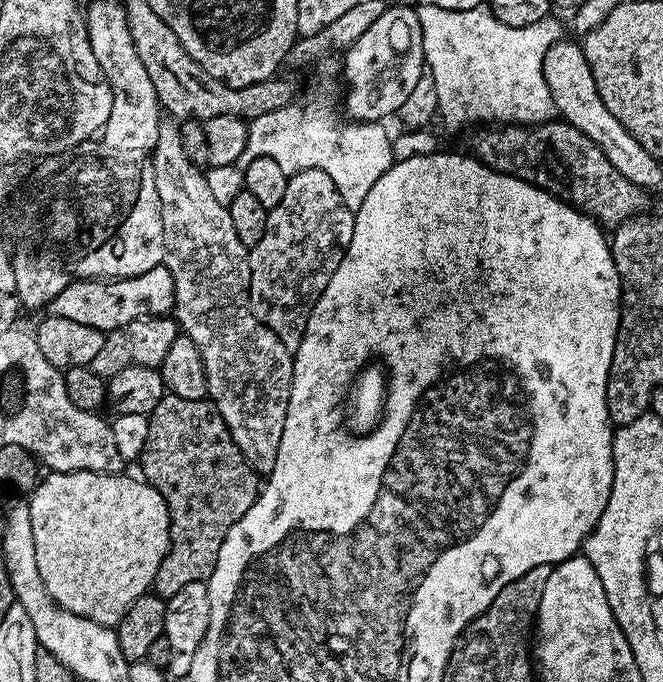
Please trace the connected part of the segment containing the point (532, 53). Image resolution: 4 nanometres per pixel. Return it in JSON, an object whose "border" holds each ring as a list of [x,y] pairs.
{"border":[[[426,2],[416,8],[416,13],[422,26],[424,63],[433,71],[440,120],[444,119],[452,128],[467,129],[479,124],[535,126],[557,119],[556,102],[544,77],[546,54],[550,46],[554,46],[565,35],[563,26],[555,18],[547,18],[521,29],[511,29],[493,18],[472,20],[473,10],[446,10],[442,6],[430,6]]]}

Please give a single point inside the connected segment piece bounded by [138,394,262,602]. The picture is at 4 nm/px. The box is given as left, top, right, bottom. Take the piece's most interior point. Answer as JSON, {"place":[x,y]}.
{"place":[190,457]}

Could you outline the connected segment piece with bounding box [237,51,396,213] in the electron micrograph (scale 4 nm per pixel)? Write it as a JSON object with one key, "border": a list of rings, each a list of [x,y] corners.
{"border":[[[336,51],[322,54],[312,65],[316,90],[312,101],[300,106],[293,102],[281,110],[259,115],[248,125],[246,149],[237,165],[246,167],[262,155],[272,157],[286,175],[302,170],[320,169],[330,175],[348,209],[358,211],[374,183],[395,163],[392,134],[379,121],[353,121],[338,118],[336,110],[343,101],[343,55]]]}

